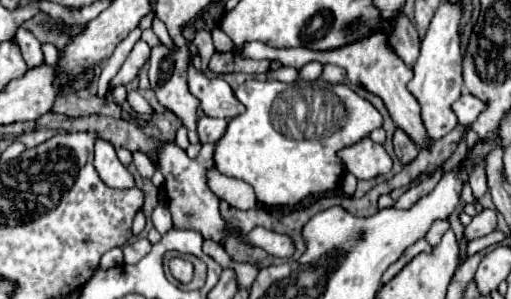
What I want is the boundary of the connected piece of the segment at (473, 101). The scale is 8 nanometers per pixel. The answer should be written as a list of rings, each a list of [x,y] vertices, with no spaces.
[[[467,91],[453,103],[453,111],[455,111],[459,123],[465,125],[465,127],[473,125],[473,121],[485,111],[485,107],[487,105],[479,97],[475,97],[475,95],[467,93]]]

